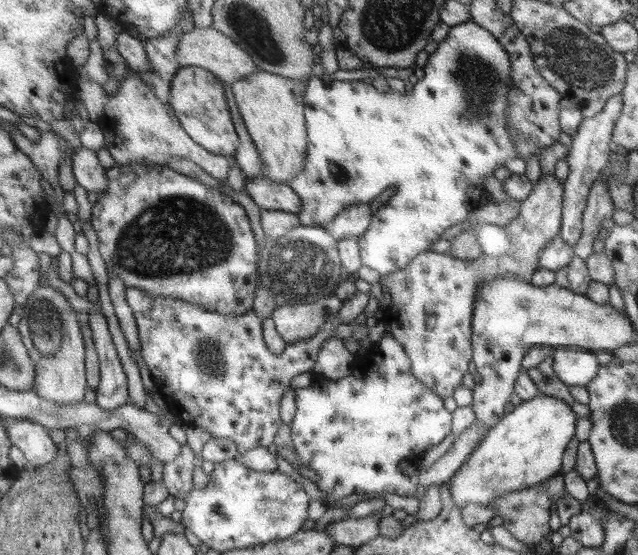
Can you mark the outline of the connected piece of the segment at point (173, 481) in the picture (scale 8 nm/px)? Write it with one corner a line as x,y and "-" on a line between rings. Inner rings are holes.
184,444
181,446
181,452
176,459
163,464
161,481
168,490
168,495
184,501
193,487
192,468
195,467
197,460
192,450

